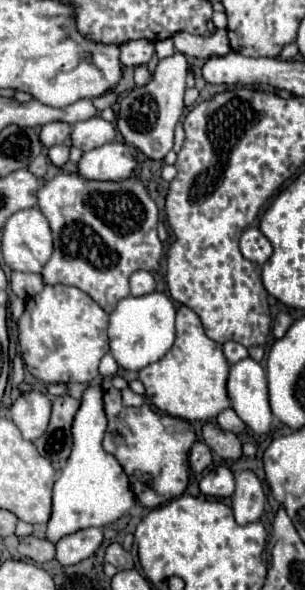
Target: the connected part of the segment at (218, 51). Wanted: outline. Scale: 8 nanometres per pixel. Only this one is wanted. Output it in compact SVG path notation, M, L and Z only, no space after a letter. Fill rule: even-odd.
M219 28L209 36L193 36L189 32L179 32L173 38L173 44L179 52L191 56L191 58L211 58L211 56L223 56L231 52L227 30Z

